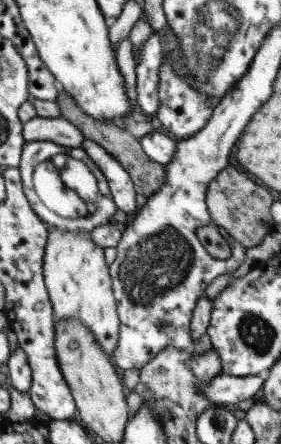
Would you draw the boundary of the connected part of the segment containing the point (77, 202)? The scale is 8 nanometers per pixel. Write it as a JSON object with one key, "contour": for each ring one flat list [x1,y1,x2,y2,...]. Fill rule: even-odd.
{"contour":[[47,140,26,141,17,169,29,208,47,228,90,233,95,227,111,222,117,211,111,195,99,195,97,192,96,183,105,183,105,176,83,148,68,148]]}

